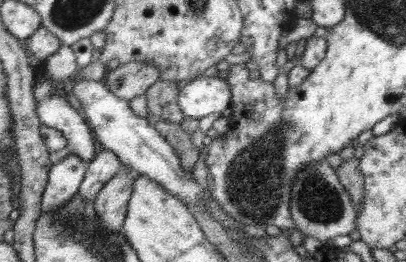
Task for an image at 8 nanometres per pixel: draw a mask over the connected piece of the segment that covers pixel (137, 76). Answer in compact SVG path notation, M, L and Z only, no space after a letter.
M129 61L104 74L105 86L120 99L130 101L144 92L159 79L159 71L153 63Z

